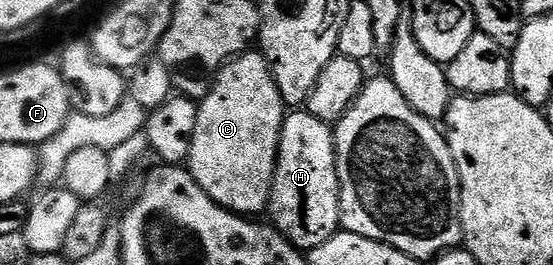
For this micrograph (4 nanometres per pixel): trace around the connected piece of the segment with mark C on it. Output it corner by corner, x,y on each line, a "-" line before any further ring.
248,49
223,64
211,84
211,92
198,104
197,129
193,133
193,145
189,170
191,176
205,189
214,203
244,217
255,217
258,211
266,212
271,201
271,186
275,180
275,162
279,156
279,134
285,118
285,104
271,76
267,59
258,50

